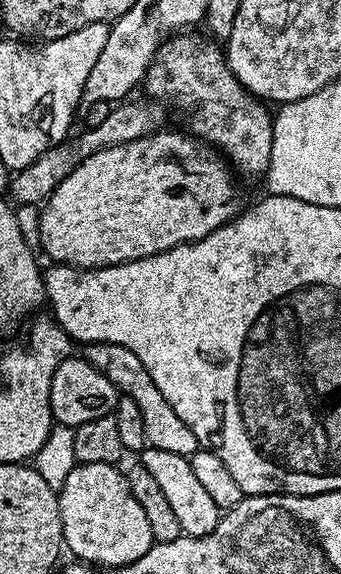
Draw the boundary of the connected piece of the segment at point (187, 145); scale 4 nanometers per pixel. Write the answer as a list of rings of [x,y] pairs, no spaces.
[[[168,131],[153,132],[150,136],[143,136],[134,142],[126,142],[122,146],[110,146],[106,150],[98,150],[98,154],[90,154],[80,162],[70,175],[62,178],[62,182],[49,194],[48,199],[44,201],[39,209],[39,212],[41,211],[40,244],[44,247],[45,254],[52,259],[52,262],[69,264],[72,268],[109,268],[111,264],[125,264],[131,260],[165,252],[179,244],[188,244],[191,240],[206,238],[206,234],[218,230],[237,215],[236,184],[232,181],[233,173],[230,171],[228,161],[211,144],[197,140],[183,131],[181,131],[182,133]]]

